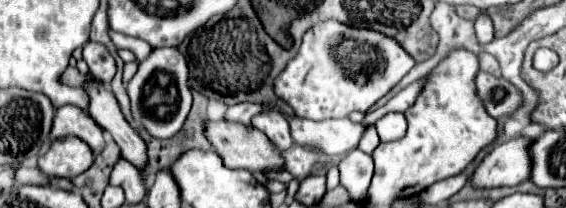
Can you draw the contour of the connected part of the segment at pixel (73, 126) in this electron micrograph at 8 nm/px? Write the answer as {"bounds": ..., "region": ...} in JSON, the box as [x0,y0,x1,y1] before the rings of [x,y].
{"bounds":[50,106,106,156],"region":[[[64,106],[56,110],[56,118],[54,118],[54,126],[50,132],[50,140],[60,140],[66,136],[78,136],[82,140],[86,140],[94,152],[94,156],[98,156],[102,152],[102,148],[106,146],[104,142],[104,134],[100,128],[94,126],[96,122],[88,116],[82,114],[80,108],[74,106]]]}

